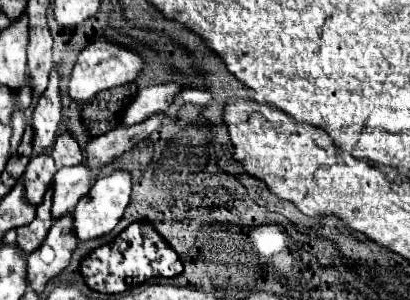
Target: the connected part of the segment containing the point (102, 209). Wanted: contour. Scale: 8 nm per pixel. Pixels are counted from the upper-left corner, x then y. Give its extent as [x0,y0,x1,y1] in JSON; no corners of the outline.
[73,170,131,242]

